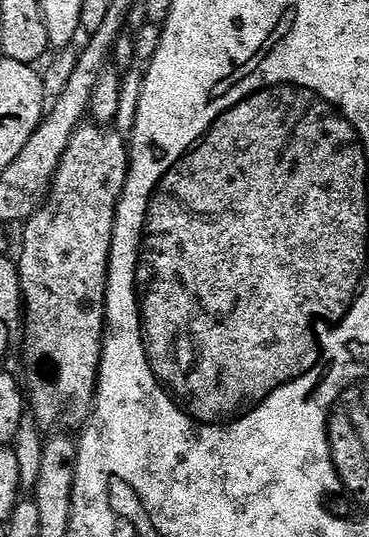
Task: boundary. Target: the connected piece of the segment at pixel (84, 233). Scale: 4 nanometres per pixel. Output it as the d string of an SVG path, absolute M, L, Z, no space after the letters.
M94 123L82 124L74 130L61 155L57 170L53 172L53 180L48 182L47 196L23 225L25 234L21 237L19 260L23 321L25 317L23 389L32 416L45 431L65 427L61 425L84 426L95 400L103 344L103 306L107 284L105 269L110 266L113 216L117 213L117 200L125 190L128 169L129 150L126 138L120 132Z

